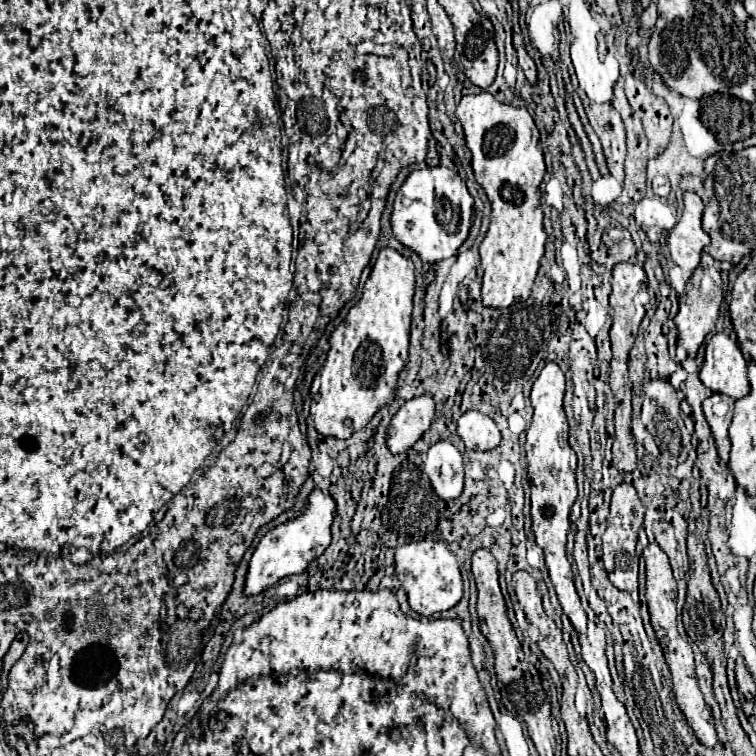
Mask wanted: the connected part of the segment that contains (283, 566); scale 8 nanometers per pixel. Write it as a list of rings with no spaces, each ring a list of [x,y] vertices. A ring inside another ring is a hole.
[[[314,490],[308,498],[308,506],[302,512],[302,516],[288,520],[288,522],[272,528],[270,532],[266,532],[266,536],[260,540],[260,544],[256,546],[256,550],[248,562],[244,594],[246,596],[262,594],[278,580],[292,576],[292,574],[302,574],[310,566],[310,562],[316,560],[328,548],[328,544],[332,540],[330,524],[334,520],[334,512],[336,512],[334,498],[320,490]]]

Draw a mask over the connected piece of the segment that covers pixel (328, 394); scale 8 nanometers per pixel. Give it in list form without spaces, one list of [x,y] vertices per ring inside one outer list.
[[[382,248],[364,284],[362,296],[346,320],[330,336],[330,352],[320,376],[320,398],[312,400],[310,416],[324,436],[350,438],[372,416],[394,400],[396,380],[406,366],[410,348],[410,314],[414,298],[414,264],[394,248]]]

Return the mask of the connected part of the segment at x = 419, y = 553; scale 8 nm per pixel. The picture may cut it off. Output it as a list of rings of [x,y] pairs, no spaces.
[[[422,540],[396,548],[396,576],[408,594],[412,610],[422,616],[432,616],[450,610],[462,598],[462,578],[456,556],[448,550],[444,542]]]

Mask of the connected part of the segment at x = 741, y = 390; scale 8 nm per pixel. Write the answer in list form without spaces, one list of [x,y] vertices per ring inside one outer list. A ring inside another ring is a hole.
[[[724,332],[712,336],[706,348],[700,380],[712,388],[712,392],[726,394],[734,400],[748,394],[750,382],[746,376],[746,360],[734,338]]]

